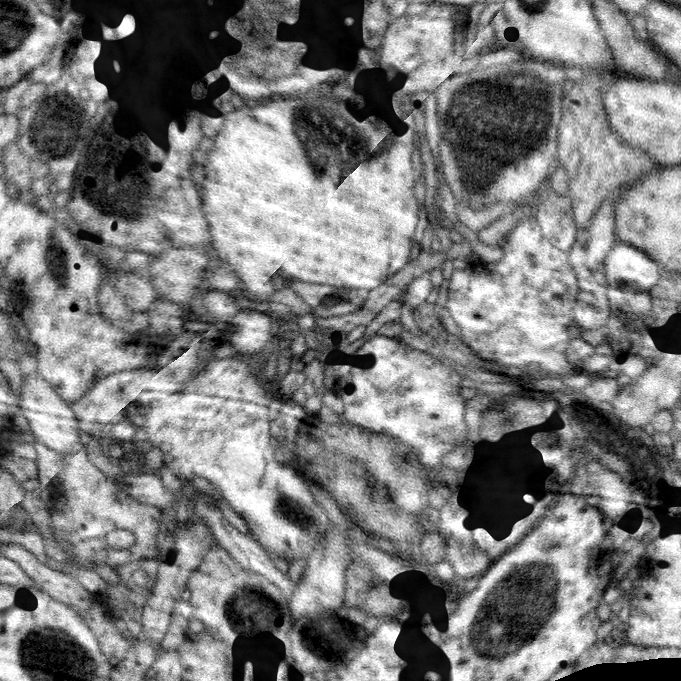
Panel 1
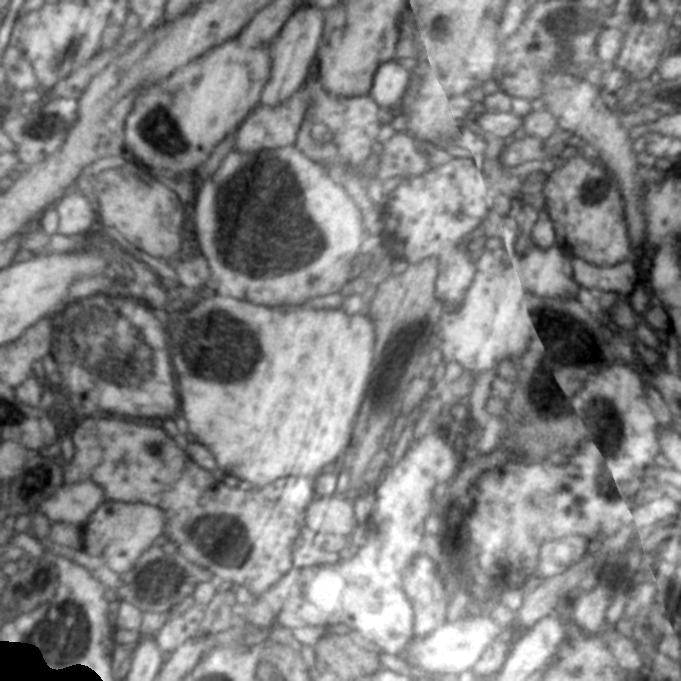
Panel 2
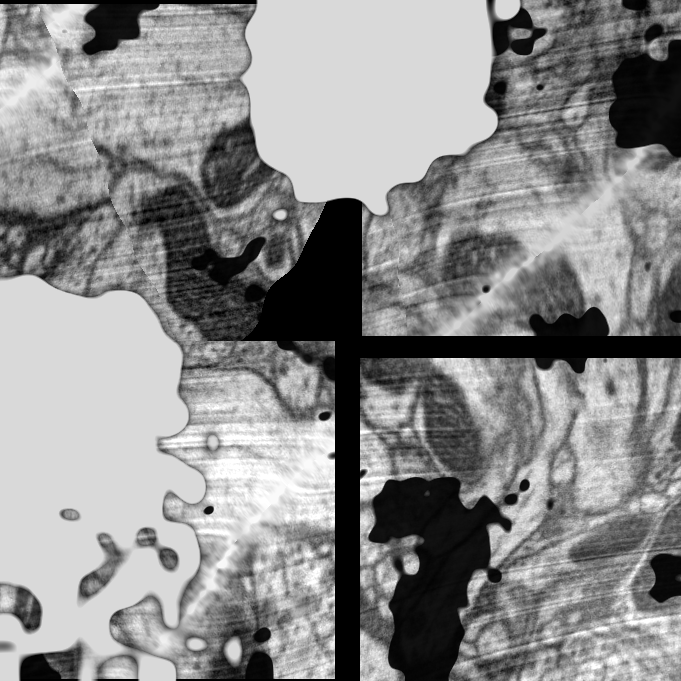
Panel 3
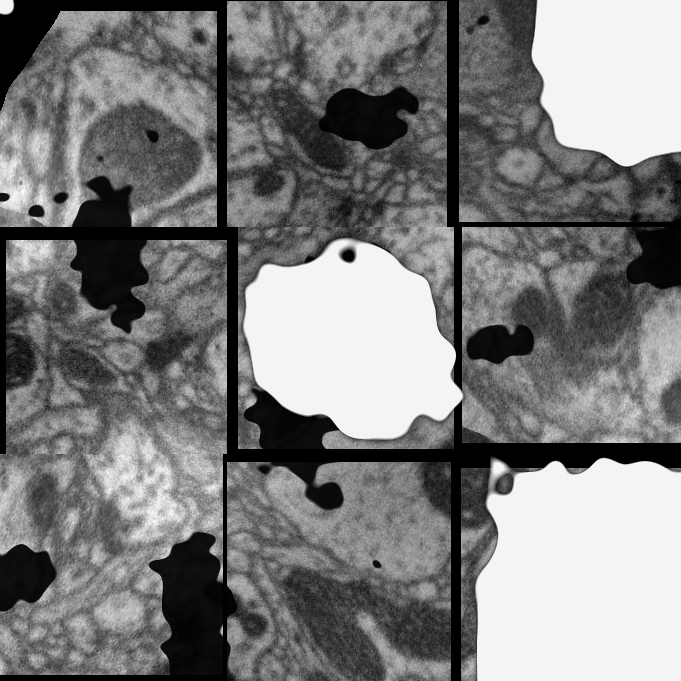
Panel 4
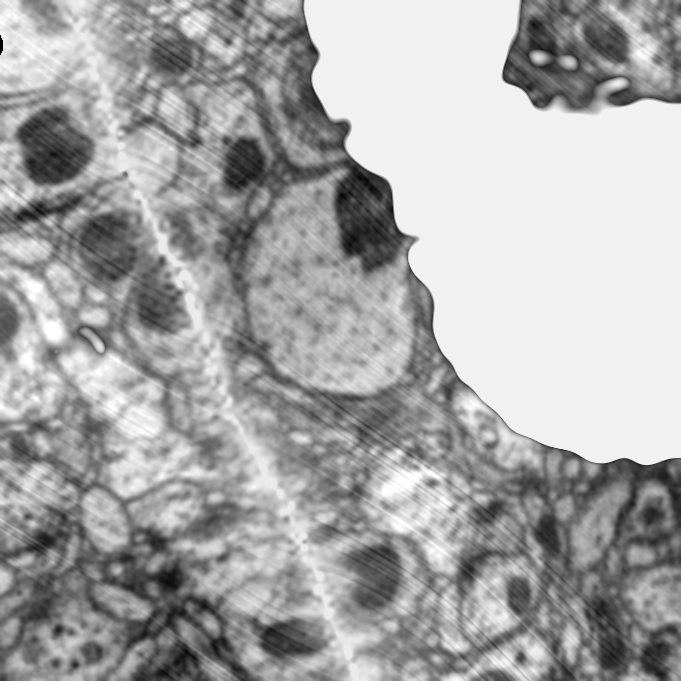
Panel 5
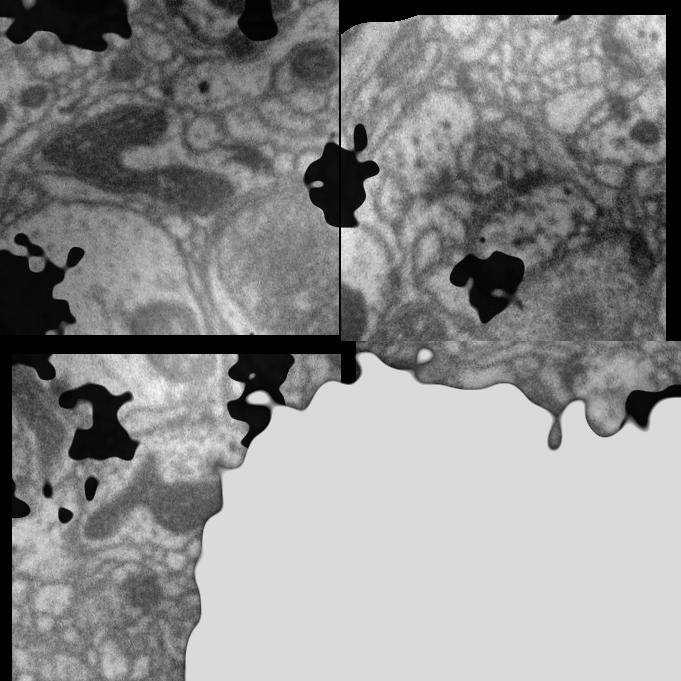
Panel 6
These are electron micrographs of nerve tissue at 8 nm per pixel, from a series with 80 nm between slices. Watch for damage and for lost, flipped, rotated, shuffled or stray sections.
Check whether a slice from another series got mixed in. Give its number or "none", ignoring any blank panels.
3

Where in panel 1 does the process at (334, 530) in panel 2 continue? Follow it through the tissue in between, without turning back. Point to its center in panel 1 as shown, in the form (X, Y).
(177, 273)

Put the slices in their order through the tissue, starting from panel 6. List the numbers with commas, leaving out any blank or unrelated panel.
6, 4, 1, 5, 2

